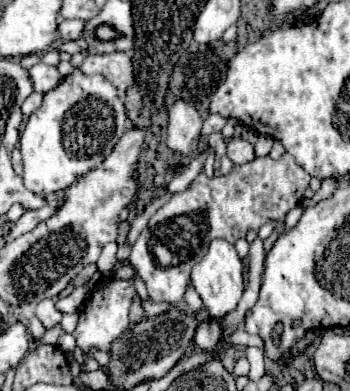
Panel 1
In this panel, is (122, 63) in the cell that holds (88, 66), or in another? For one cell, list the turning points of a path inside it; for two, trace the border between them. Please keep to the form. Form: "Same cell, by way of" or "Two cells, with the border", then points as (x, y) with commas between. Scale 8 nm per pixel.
Same cell, by way of (97, 66)

